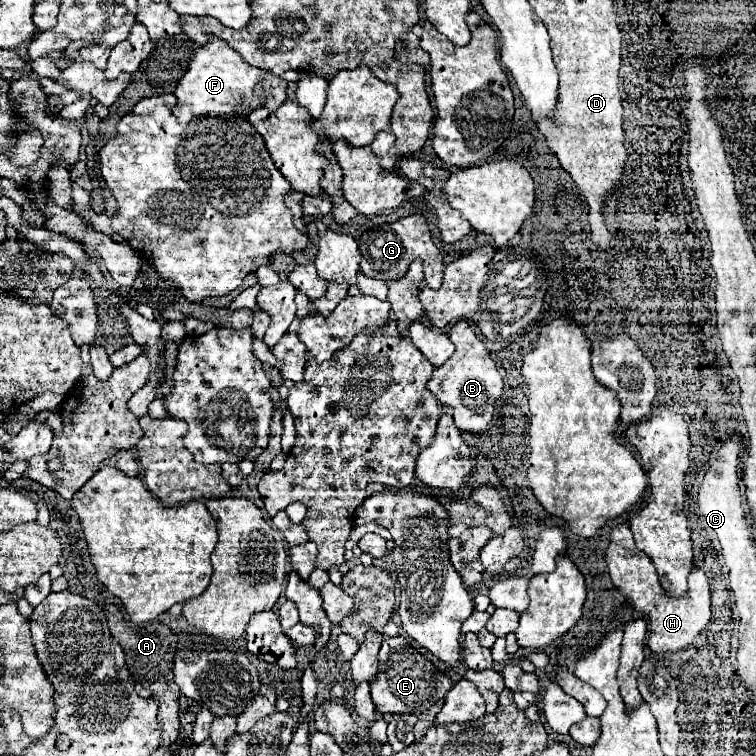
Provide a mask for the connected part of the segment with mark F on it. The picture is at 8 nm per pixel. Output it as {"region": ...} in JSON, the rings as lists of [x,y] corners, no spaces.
{"region":[[[208,36],[208,42],[196,50],[174,90],[176,106],[172,108],[172,114],[182,124],[188,124],[192,118],[206,116],[248,116],[252,110],[262,106],[276,110],[286,100],[286,86],[288,82],[280,76],[246,64],[224,40]]]}

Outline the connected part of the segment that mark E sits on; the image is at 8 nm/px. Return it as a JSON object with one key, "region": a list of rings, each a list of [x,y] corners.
{"region":[[[404,636],[384,638],[378,660],[380,666],[378,674],[370,682],[370,694],[376,712],[380,714],[422,714],[440,698],[444,698],[446,692],[452,688],[452,680],[446,674],[438,672],[438,668],[416,648],[412,648],[408,638]]]}

